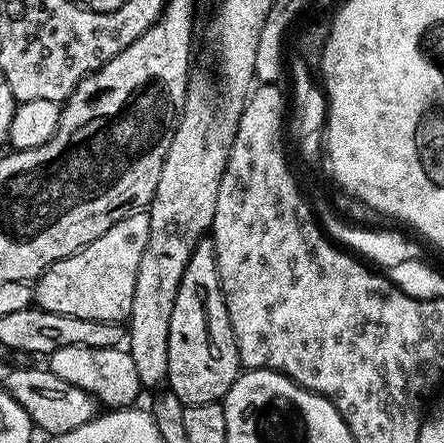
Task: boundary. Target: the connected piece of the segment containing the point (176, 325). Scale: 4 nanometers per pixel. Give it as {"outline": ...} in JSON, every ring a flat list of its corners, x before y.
{"outline":[[204,237,193,249,193,257,189,257,189,265,185,265,185,273,177,289,177,301,173,301,173,317,169,321,169,373,166,386,185,405,217,403,229,393,233,381,240,374,239,350,233,325,229,321,223,286,219,280,215,245,210,238]]}

